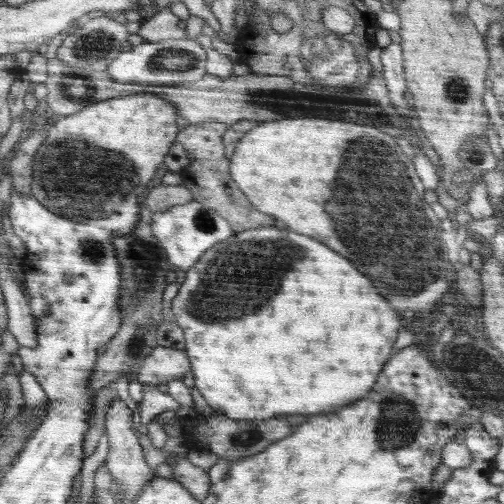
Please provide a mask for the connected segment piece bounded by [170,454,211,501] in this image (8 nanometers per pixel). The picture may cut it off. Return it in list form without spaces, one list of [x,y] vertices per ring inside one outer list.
[[[172,454],[172,455],[178,455],[178,457],[176,457],[176,461],[174,461],[174,465],[170,465],[170,468],[172,469],[172,474],[174,475],[174,480],[180,481],[180,484],[183,484],[184,488],[187,488],[188,491],[190,491],[192,495],[196,497],[196,499],[200,501],[206,499],[208,494],[210,494],[210,488],[211,488],[210,474],[204,471],[202,468],[190,463],[190,461],[188,461],[185,455],[180,455],[180,454]]]

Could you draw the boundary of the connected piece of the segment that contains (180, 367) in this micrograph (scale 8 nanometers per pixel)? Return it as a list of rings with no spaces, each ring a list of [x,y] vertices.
[[[156,346],[144,359],[138,370],[138,378],[142,384],[148,383],[154,387],[167,384],[174,379],[183,379],[184,374],[191,370],[190,357],[184,351],[165,346]]]

